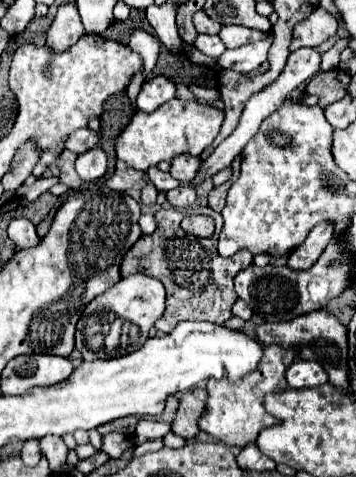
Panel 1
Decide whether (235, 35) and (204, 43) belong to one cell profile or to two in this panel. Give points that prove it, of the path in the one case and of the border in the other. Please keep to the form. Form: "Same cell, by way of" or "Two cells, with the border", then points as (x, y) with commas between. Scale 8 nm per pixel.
Two cells, with the border (219, 35), (222, 39), (222, 42), (226, 45), (227, 49)

